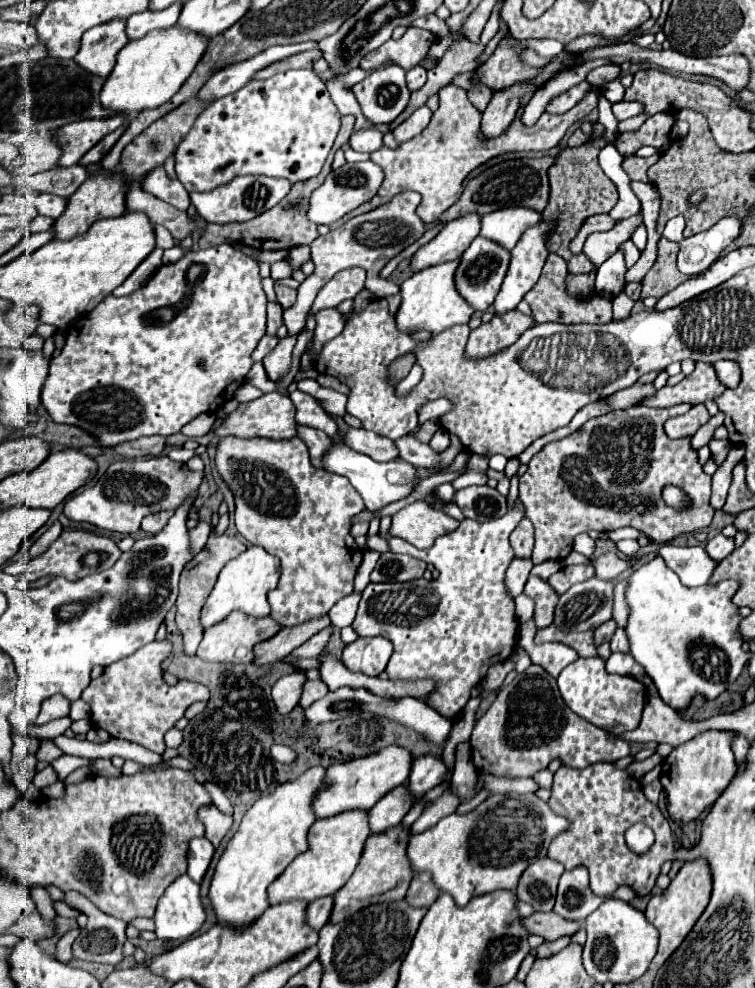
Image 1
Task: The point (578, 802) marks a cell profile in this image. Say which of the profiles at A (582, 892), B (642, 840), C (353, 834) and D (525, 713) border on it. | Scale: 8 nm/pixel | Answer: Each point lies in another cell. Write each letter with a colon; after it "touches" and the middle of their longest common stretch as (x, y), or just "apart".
A: touches (589, 880)
B: touches (651, 844)
C: apart
D: touches (588, 765)

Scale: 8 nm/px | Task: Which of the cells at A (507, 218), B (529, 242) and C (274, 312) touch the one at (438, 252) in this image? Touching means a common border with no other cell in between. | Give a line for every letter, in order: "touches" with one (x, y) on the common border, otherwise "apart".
A: touches (480, 225)
B: apart
C: apart

